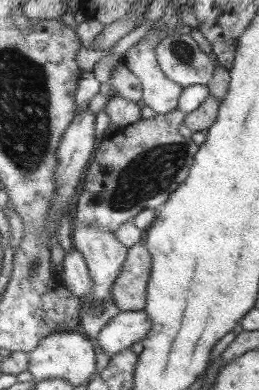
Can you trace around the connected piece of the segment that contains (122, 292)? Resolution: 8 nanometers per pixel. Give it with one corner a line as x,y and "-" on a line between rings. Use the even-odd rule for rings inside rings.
142,242
127,248
127,251
126,260
113,284
111,295
121,311
144,310
152,255

